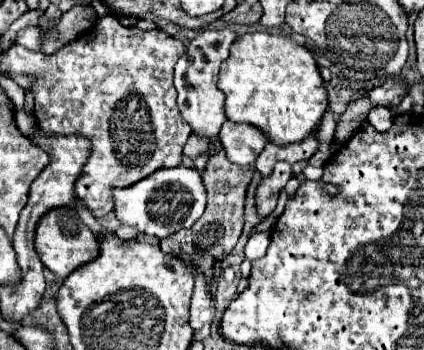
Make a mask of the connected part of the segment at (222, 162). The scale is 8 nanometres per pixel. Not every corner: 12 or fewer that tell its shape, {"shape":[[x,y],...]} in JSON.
{"shape":[[224,149],[202,171],[208,207],[160,239],[170,255],[226,257],[244,227],[254,167]]}

